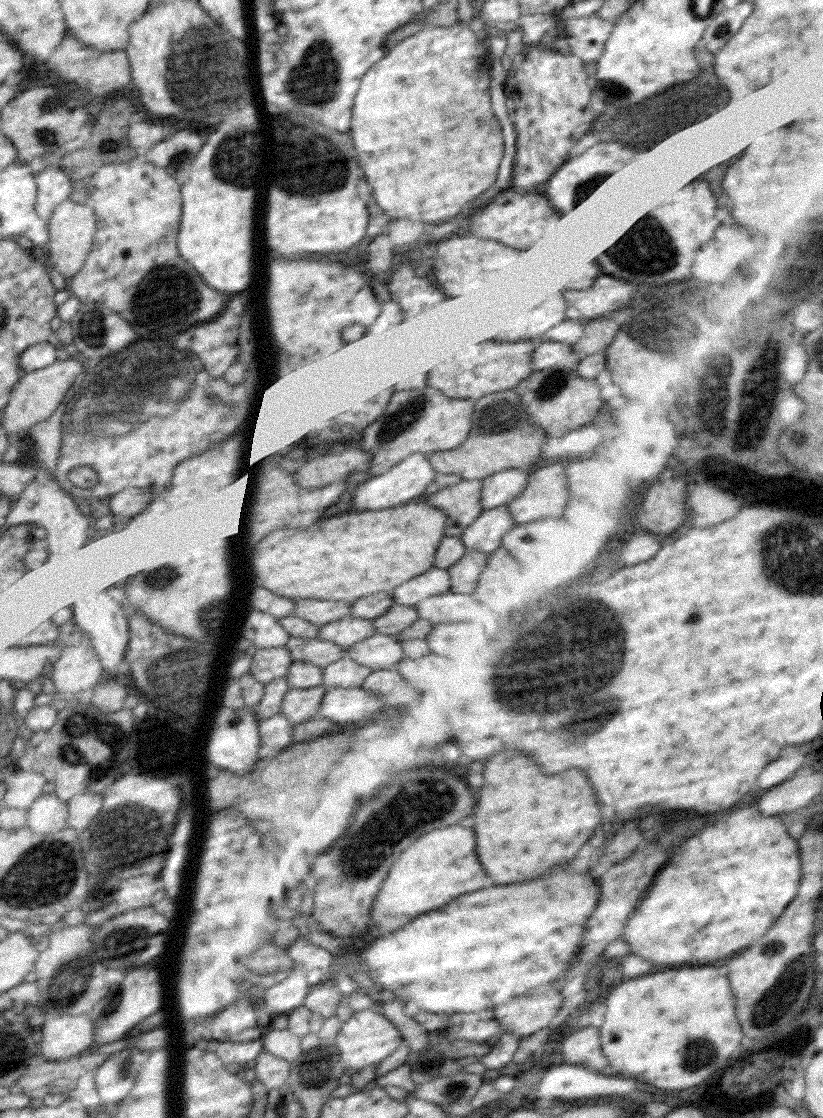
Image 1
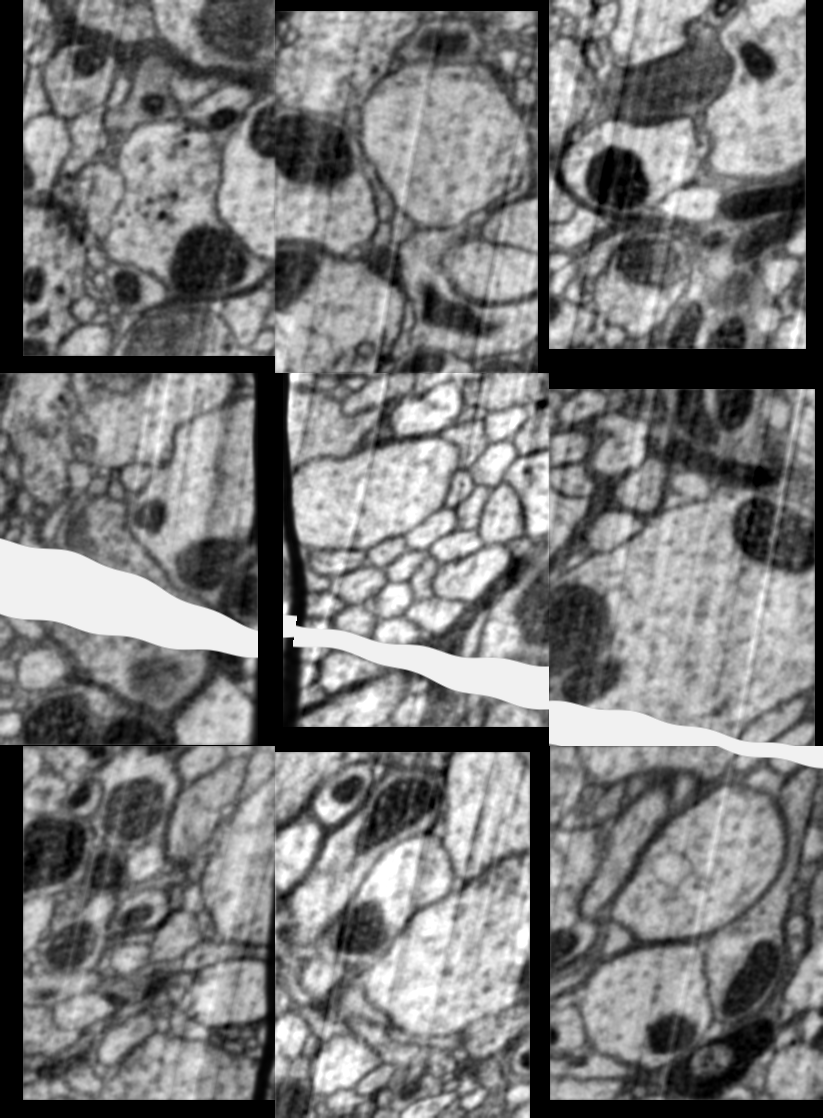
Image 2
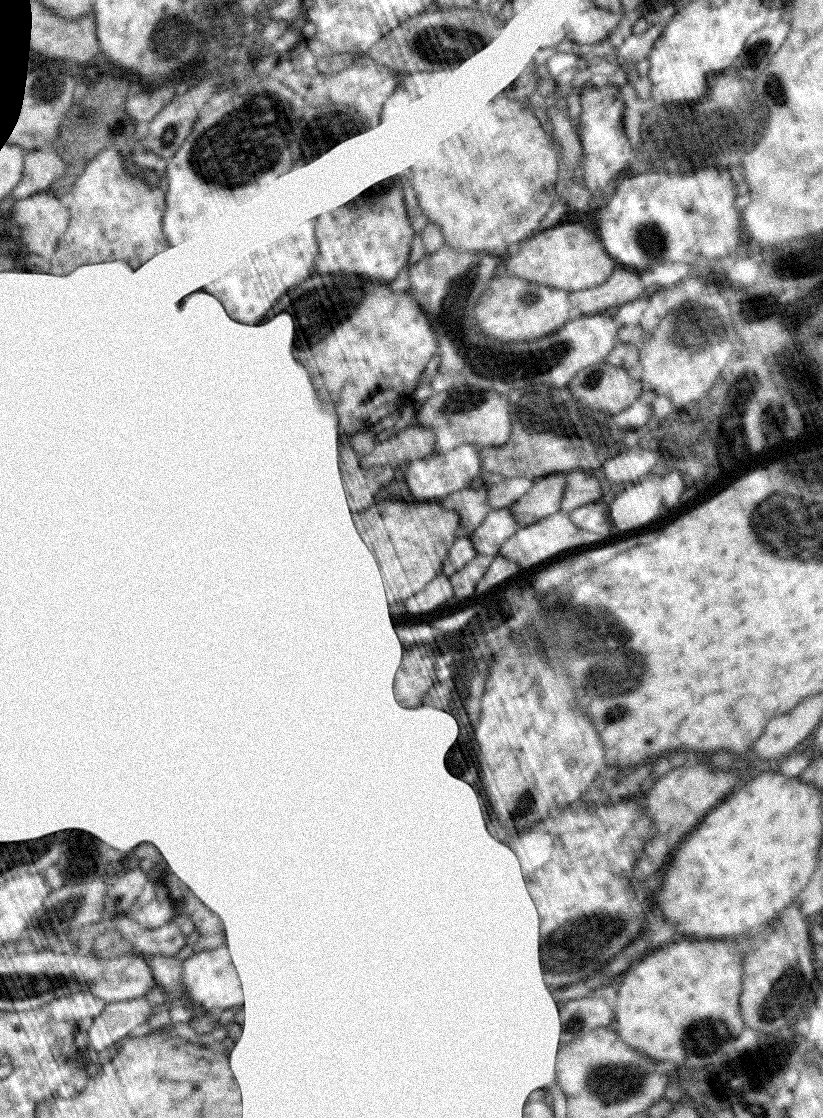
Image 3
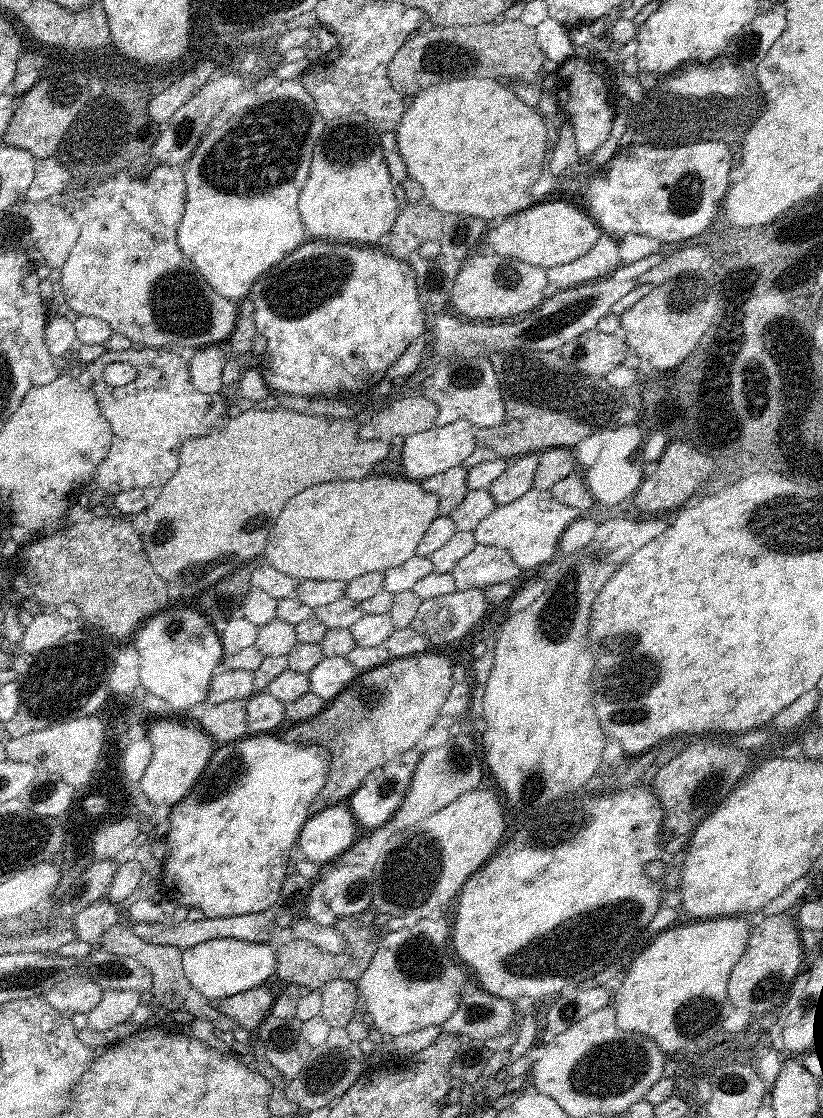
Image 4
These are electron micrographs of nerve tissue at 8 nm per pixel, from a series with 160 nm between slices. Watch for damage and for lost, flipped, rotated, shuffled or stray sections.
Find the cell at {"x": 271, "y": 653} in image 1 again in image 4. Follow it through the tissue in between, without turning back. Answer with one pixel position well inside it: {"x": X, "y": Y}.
{"x": 277, "y": 638}

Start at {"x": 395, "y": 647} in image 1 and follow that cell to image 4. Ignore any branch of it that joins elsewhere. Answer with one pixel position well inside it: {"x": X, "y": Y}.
{"x": 371, "y": 630}

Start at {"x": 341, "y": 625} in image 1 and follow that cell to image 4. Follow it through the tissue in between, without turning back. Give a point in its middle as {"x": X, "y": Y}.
{"x": 344, "y": 613}

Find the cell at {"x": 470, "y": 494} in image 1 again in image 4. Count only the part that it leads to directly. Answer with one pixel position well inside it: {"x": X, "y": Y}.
{"x": 452, "y": 487}

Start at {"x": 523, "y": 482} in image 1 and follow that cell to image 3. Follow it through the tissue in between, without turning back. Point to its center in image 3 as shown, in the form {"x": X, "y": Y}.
{"x": 503, "y": 496}

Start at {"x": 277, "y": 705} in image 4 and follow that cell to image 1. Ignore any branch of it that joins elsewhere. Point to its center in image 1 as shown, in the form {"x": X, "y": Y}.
{"x": 276, "y": 732}

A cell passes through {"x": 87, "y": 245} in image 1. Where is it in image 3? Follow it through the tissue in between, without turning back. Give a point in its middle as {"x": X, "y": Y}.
{"x": 42, "y": 220}

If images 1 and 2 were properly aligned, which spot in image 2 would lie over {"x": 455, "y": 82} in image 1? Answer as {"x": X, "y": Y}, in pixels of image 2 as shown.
{"x": 470, "y": 92}

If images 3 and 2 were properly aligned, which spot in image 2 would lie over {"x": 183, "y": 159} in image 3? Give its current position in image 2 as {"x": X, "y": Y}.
{"x": 243, "y": 130}

